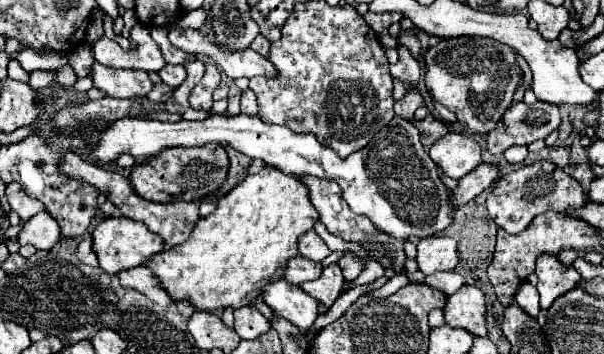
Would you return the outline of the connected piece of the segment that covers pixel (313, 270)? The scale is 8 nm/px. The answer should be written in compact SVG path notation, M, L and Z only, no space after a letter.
M302 255L298 257L292 257L288 261L288 267L286 267L286 273L284 273L284 279L290 283L290 285L302 285L306 281L314 281L322 275L322 263L314 263L310 259L304 259Z

